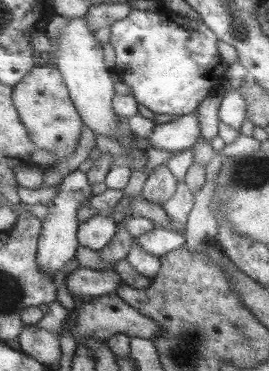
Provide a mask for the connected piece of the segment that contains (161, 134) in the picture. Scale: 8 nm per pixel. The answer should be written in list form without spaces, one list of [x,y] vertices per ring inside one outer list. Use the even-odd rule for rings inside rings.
[[[195,114],[178,116],[169,122],[154,123],[153,131],[147,136],[150,148],[165,150],[169,153],[190,148],[199,138],[199,124]]]

